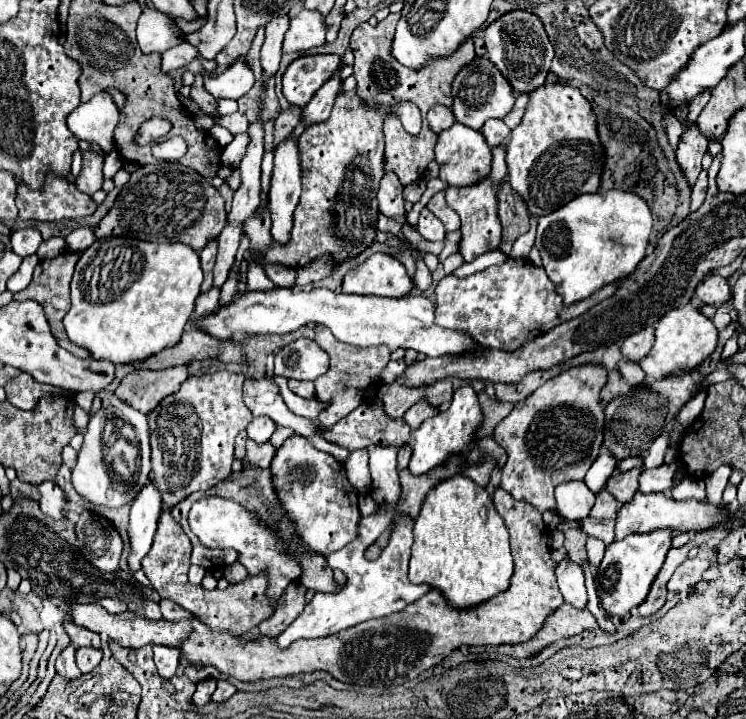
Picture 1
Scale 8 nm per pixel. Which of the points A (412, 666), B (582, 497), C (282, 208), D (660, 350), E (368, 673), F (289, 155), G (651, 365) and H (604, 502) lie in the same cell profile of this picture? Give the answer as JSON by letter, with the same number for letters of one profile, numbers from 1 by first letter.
{"A":1,"B":2,"C":3,"D":4,"E":1,"F":3,"G":4,"H":5}

